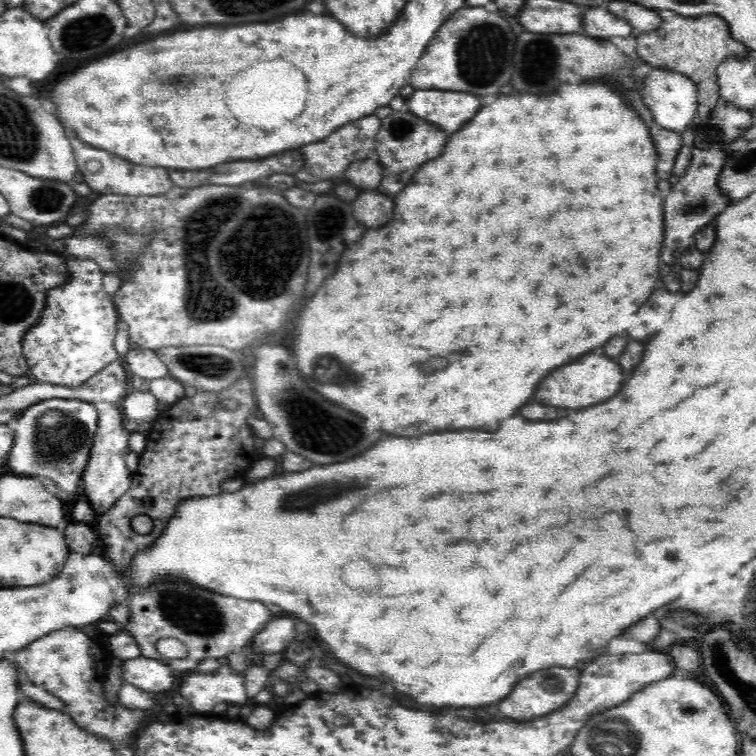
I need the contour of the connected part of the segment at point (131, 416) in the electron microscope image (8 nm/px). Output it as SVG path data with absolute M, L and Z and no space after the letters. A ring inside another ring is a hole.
M133 388L120 404L125 417L123 427L134 431L142 422L154 422L159 416L158 399L149 391L137 391Z

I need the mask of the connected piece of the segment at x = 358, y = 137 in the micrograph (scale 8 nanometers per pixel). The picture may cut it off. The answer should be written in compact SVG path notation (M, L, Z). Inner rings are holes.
M372 113L333 130L328 138L320 140L320 142L314 142L312 146L302 146L304 166L298 174L294 174L295 180L297 182L308 182L308 184L314 184L314 182L320 182L320 180L335 180L356 160L372 158L378 161L379 156L375 146L380 127L381 119Z

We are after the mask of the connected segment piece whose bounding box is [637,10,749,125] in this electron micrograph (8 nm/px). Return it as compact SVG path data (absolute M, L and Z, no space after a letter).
M660 10L661 25L653 31L643 31L637 37L637 54L653 67L673 70L691 77L696 83L698 107L693 118L694 125L708 122L719 98L716 70L726 58L746 58L749 53L742 42L732 38L728 23L716 14L685 17L681 14Z

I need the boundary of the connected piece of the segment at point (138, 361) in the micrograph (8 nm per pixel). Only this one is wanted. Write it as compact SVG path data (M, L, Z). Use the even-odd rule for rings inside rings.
M148 348L129 350L123 360L126 368L131 370L133 375L142 376L142 379L152 381L170 376L168 367L156 355L156 351Z

